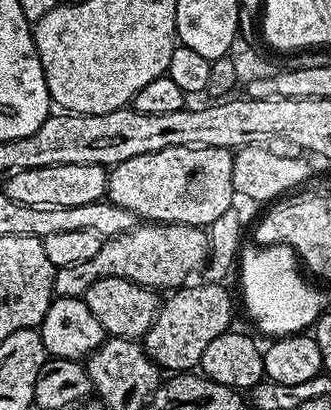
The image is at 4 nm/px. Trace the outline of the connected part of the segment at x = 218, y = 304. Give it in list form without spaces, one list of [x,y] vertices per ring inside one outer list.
[[[200,281],[195,287],[183,285],[169,296],[170,300],[163,302],[158,309],[158,316],[154,324],[147,329],[144,336],[144,348],[153,363],[166,373],[190,373],[201,364],[204,357],[204,349],[208,349],[211,341],[216,341],[220,333],[231,330],[234,319],[234,303],[230,295],[225,291],[221,282]]]

